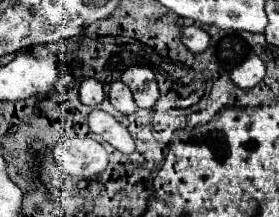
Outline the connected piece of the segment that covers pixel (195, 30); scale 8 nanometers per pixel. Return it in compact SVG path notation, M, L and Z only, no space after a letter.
M193 25L193 27L185 27L185 29L183 29L181 41L183 41L183 45L185 45L189 51L193 51L193 53L203 53L203 51L209 47L211 37L209 37L207 31L203 31L203 29L199 29L199 27Z

